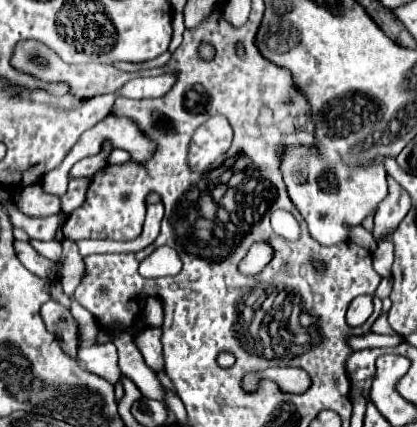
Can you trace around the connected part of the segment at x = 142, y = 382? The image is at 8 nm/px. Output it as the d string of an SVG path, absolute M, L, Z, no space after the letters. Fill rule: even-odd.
M116 332L112 342L118 348L118 364L124 376L128 376L144 396L148 398L156 398L162 400L162 386L156 378L156 374L144 364L142 354L138 352L138 348L132 342L132 334L130 332Z

